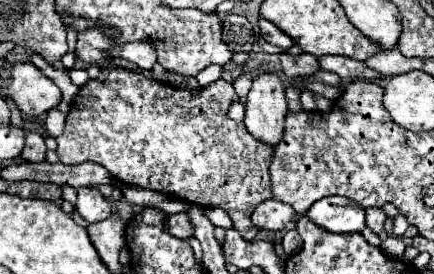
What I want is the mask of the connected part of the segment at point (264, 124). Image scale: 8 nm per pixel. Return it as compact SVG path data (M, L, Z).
M260 71L252 81L252 89L246 97L246 129L262 143L278 143L284 131L284 117L288 113L284 83L272 71Z

